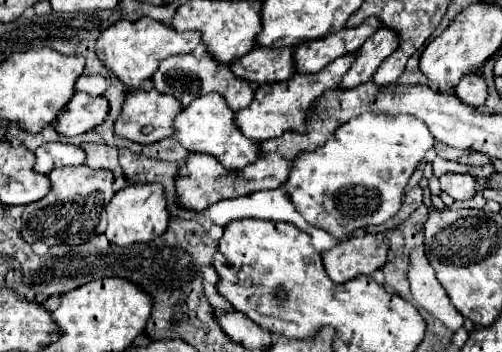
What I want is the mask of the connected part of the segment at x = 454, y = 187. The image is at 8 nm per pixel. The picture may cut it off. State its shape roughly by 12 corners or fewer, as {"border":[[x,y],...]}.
{"border":[[446,173],[442,191],[452,199],[472,199],[476,181],[470,173]]}

